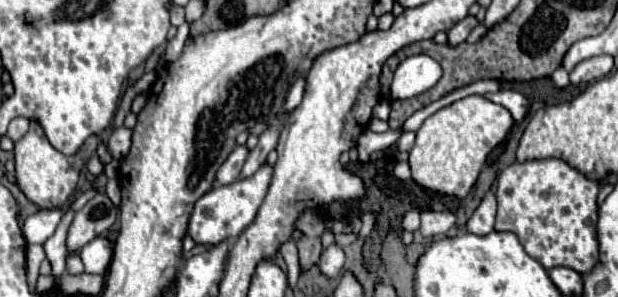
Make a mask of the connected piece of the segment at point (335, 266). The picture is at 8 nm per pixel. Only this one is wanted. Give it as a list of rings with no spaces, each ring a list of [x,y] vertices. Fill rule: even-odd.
[[[330,244],[320,258],[320,270],[326,276],[338,276],[344,266],[344,250],[338,244]]]

